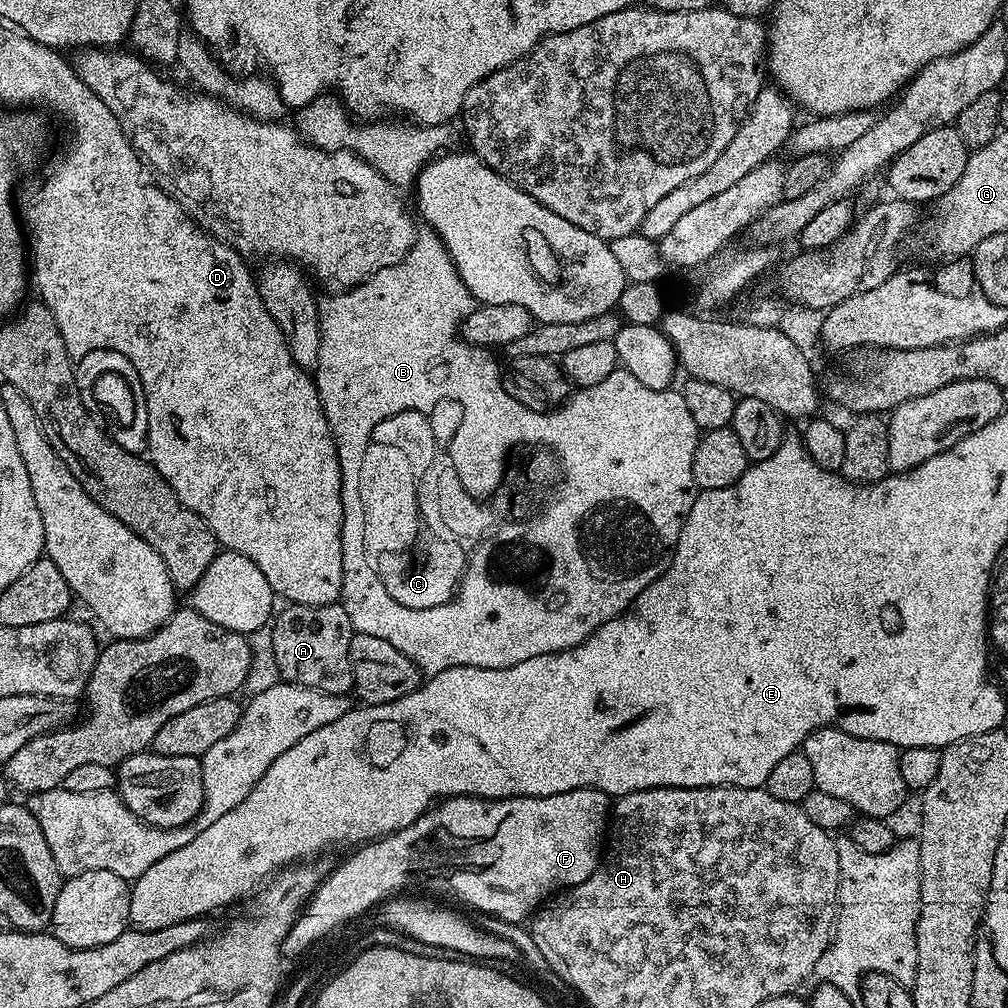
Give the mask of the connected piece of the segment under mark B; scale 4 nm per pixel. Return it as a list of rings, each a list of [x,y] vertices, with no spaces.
[[[424,230],[417,235],[416,243],[412,245],[412,249],[405,254],[402,259],[399,260],[394,266],[390,266],[389,268],[383,268],[382,270],[378,270],[369,278],[369,280],[365,280],[363,284],[359,284],[356,288],[350,288],[346,292],[338,292],[335,294],[328,294],[319,301],[320,306],[320,333],[322,334],[322,346],[318,350],[318,362],[316,363],[316,367],[314,369],[314,379],[316,381],[316,388],[320,392],[320,401],[322,402],[322,406],[324,407],[324,413],[326,414],[326,418],[328,419],[328,425],[330,426],[330,430],[332,431],[332,437],[334,438],[334,442],[336,443],[336,453],[338,454],[338,458],[341,462],[344,463],[344,469],[340,472],[346,472],[346,502],[342,502],[342,514],[348,514],[348,510],[352,508],[352,516],[358,516],[360,518],[360,502],[350,502],[352,498],[350,498],[350,482],[352,480],[356,480],[356,476],[352,478],[350,476],[350,442],[352,442],[352,446],[356,444],[354,440],[358,440],[358,446],[360,444],[364,444],[364,440],[367,440],[368,429],[371,424],[375,424],[378,418],[388,418],[393,416],[394,414],[398,414],[399,412],[423,412],[428,414],[431,408],[434,406],[436,402],[441,401],[442,399],[453,399],[462,404],[462,426],[459,427],[457,433],[454,434],[451,443],[447,445],[446,451],[449,452],[452,457],[450,457],[450,463],[454,470],[457,471],[458,478],[461,479],[461,482],[467,484],[468,488],[472,489],[472,492],[484,493],[488,492],[489,488],[492,488],[494,484],[499,480],[500,470],[502,467],[509,463],[510,458],[508,455],[511,454],[512,448],[516,448],[519,444],[538,444],[534,446],[543,446],[545,449],[551,450],[554,453],[555,459],[558,461],[559,467],[562,469],[562,474],[564,470],[564,480],[568,484],[564,484],[560,489],[558,487],[555,489],[554,495],[551,497],[549,502],[549,510],[546,516],[544,516],[541,520],[536,520],[536,523],[532,524],[521,524],[520,528],[526,528],[526,538],[530,538],[530,540],[538,540],[538,542],[542,542],[542,530],[548,530],[548,538],[554,538],[554,544],[556,544],[556,548],[558,548],[558,544],[574,544],[576,546],[576,564],[574,564],[574,556],[566,556],[566,560],[564,562],[570,562],[570,564],[564,564],[564,566],[570,566],[570,568],[566,568],[566,572],[560,572],[560,580],[556,580],[556,586],[552,584],[550,586],[550,590],[548,590],[548,594],[550,594],[550,598],[552,600],[546,600],[546,602],[550,602],[550,606],[542,606],[542,602],[544,600],[538,600],[538,598],[542,598],[542,596],[530,596],[530,600],[524,600],[524,602],[540,602],[540,606],[530,606],[530,610],[528,610],[528,614],[526,614],[526,618],[528,620],[516,620],[516,618],[520,618],[518,616],[518,612],[516,612],[516,602],[522,602],[522,600],[514,600],[514,598],[520,598],[520,588],[514,588],[514,586],[494,586],[492,588],[492,592],[490,594],[486,594],[486,592],[476,592],[476,606],[468,606],[470,602],[460,602],[460,600],[455,600],[456,604],[448,604],[445,607],[441,607],[440,605],[437,607],[436,611],[427,611],[426,609],[422,609],[421,611],[413,611],[412,609],[407,609],[406,606],[399,605],[398,602],[394,600],[389,595],[385,595],[384,593],[384,585],[379,580],[379,576],[376,573],[376,569],[374,567],[373,561],[363,556],[361,553],[361,549],[354,550],[354,544],[352,544],[352,520],[348,520],[348,516],[342,516],[342,590],[340,591],[340,600],[344,605],[344,609],[346,610],[346,614],[350,614],[350,622],[352,623],[353,629],[356,632],[365,632],[366,634],[374,634],[374,638],[386,638],[386,642],[390,642],[390,646],[398,646],[398,650],[402,650],[402,654],[406,654],[406,658],[410,658],[416,663],[416,667],[420,669],[421,673],[431,674],[433,672],[441,672],[442,670],[450,670],[454,666],[478,666],[479,668],[505,668],[506,666],[518,666],[518,662],[526,662],[526,658],[534,658],[535,656],[541,656],[542,654],[554,654],[555,652],[561,652],[562,650],[566,650],[567,648],[573,648],[574,646],[578,646],[583,642],[586,638],[590,638],[595,632],[600,629],[602,625],[606,622],[610,622],[615,618],[615,616],[621,616],[622,613],[626,611],[626,609],[633,604],[634,601],[638,598],[638,594],[642,594],[642,590],[646,590],[646,586],[650,586],[650,582],[654,582],[662,573],[667,570],[670,566],[670,562],[674,558],[674,550],[676,549],[676,543],[678,542],[678,538],[682,534],[682,526],[686,522],[686,514],[690,514],[690,506],[694,506],[694,502],[696,501],[698,495],[698,489],[696,483],[694,482],[694,450],[698,446],[698,442],[700,441],[700,437],[702,435],[699,426],[694,422],[694,418],[690,414],[689,408],[686,406],[686,402],[684,401],[684,393],[683,391],[673,390],[671,387],[662,389],[661,392],[658,390],[652,390],[651,388],[644,386],[642,382],[638,382],[637,378],[634,378],[634,374],[627,372],[625,370],[617,370],[610,374],[610,378],[604,379],[603,382],[598,382],[598,386],[590,386],[589,388],[581,388],[579,391],[575,393],[571,398],[563,401],[559,406],[553,407],[556,408],[553,412],[527,412],[526,409],[523,408],[522,405],[519,404],[518,401],[515,400],[514,397],[511,396],[510,393],[504,389],[504,384],[500,381],[500,368],[496,365],[496,360],[491,351],[487,348],[479,348],[478,346],[474,346],[473,344],[467,344],[464,339],[462,339],[458,333],[460,330],[460,324],[465,318],[472,313],[474,307],[474,299],[470,290],[467,289],[467,286],[463,284],[462,278],[459,276],[458,270],[455,268],[455,262],[451,260],[451,255],[448,253],[448,248],[445,246],[443,241],[440,239],[436,233],[431,230]]]

